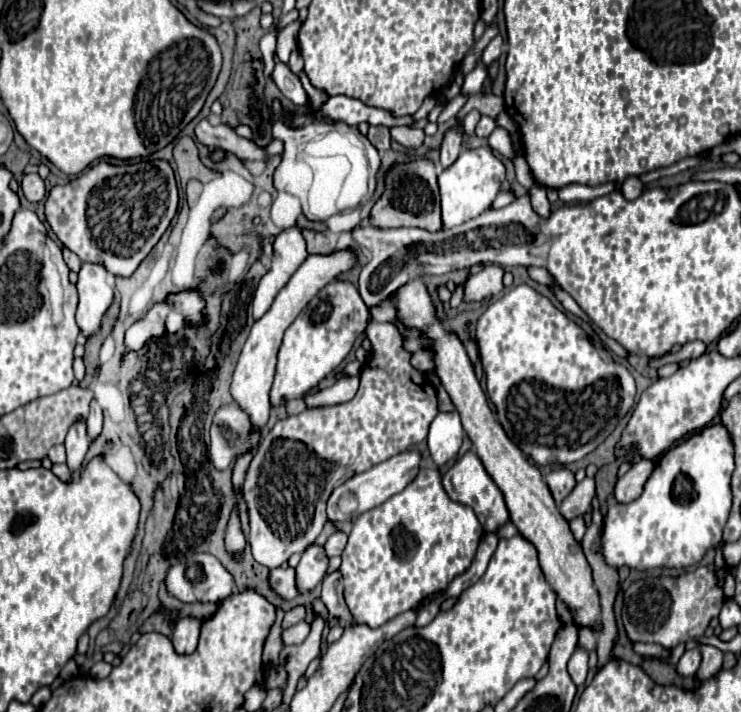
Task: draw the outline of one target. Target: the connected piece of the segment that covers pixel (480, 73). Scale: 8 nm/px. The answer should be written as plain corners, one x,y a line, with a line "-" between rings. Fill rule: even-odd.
478,60
476,68
466,76
464,80
464,86
462,86
462,94
476,94
482,90
482,84
484,80
488,78
488,72
486,72
486,66
482,60

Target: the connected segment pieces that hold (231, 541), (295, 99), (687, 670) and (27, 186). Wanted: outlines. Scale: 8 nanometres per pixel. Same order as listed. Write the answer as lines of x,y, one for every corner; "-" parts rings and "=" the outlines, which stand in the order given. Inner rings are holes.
234,510
232,518
230,518
230,526
228,526
228,530
226,530
226,546
228,546
228,550
230,550
234,556
238,556
238,554
244,550
244,544
246,544
246,540
244,540
244,534
242,534
242,530
240,530
238,512
=
276,62
276,68
272,72
272,78
274,78
276,86
280,88
280,92
288,100
292,100
294,106
306,106
308,104
308,96
306,96
304,88
300,86
298,76
284,62
=
692,648
692,650
686,650
680,658
680,662
676,664
676,672
680,676
694,676
700,668
700,662
702,662
702,654
698,648
=
24,174
22,176
22,192
30,202
40,202
46,198
44,180
38,174

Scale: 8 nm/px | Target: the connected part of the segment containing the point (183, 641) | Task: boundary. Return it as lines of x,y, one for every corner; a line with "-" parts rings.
184,616
178,620
174,634
172,634
172,642
176,646
176,652
180,654
192,654
192,650
196,650
198,644
198,636
200,636
200,626
202,622
194,616

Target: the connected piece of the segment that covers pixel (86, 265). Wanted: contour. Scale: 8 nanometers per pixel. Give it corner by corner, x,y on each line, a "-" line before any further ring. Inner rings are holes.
82,262
76,288
80,296
76,322
82,334
88,338
100,328
102,316
114,300
114,290
106,280
106,268
92,262

